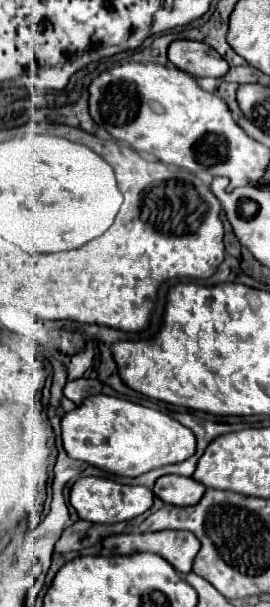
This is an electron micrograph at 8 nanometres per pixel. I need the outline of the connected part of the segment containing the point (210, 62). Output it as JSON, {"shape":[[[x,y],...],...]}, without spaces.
{"shape":[[[173,41],[169,61],[195,77],[223,77],[229,71],[227,61],[199,41]]]}

